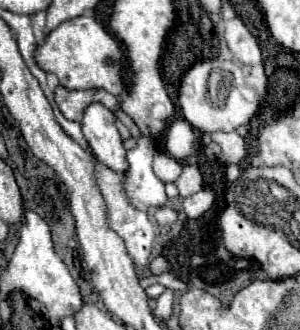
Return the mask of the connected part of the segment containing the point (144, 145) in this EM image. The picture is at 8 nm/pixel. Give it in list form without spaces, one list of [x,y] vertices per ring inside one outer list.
[[[140,136],[138,144],[126,152],[128,170],[122,178],[122,188],[128,202],[138,210],[160,208],[168,202],[164,192],[164,182],[152,170],[154,158],[154,144],[148,136]]]

